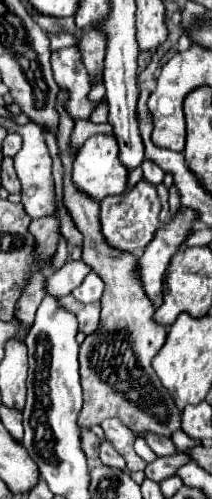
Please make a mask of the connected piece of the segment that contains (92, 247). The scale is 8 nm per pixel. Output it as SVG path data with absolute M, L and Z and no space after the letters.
M59 90L55 108L59 112L57 126L57 146L63 164L63 204L73 216L77 230L83 234L83 262L89 264L95 274L105 282L105 294L101 298L101 324L97 332L89 334L79 350L81 364L81 386L83 386L83 408L79 414L79 424L91 428L107 418L119 418L133 432L155 432L159 436L171 438L173 432L181 430L181 410L175 406L169 390L153 374L151 358L165 344L167 328L153 320L153 306L141 284L137 280L137 260L133 254L121 254L119 250L109 250L101 238L99 228L99 204L81 192L73 180L73 160L77 150L71 146L71 134L75 120L69 116L65 104L69 94Z

